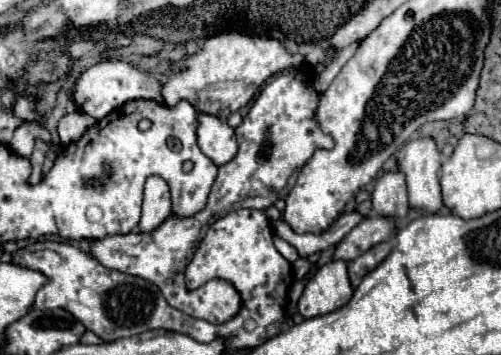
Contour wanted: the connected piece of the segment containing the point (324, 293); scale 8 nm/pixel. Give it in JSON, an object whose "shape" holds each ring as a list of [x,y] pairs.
{"shape":[[[332,260],[308,280],[298,302],[298,312],[304,318],[322,316],[342,308],[350,300],[350,296],[352,286],[346,274],[346,262]]]}

